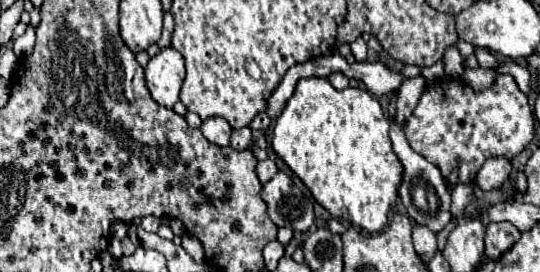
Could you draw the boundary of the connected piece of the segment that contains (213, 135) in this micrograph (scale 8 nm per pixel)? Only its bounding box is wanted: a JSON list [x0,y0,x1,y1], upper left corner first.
[201,117,231,147]

